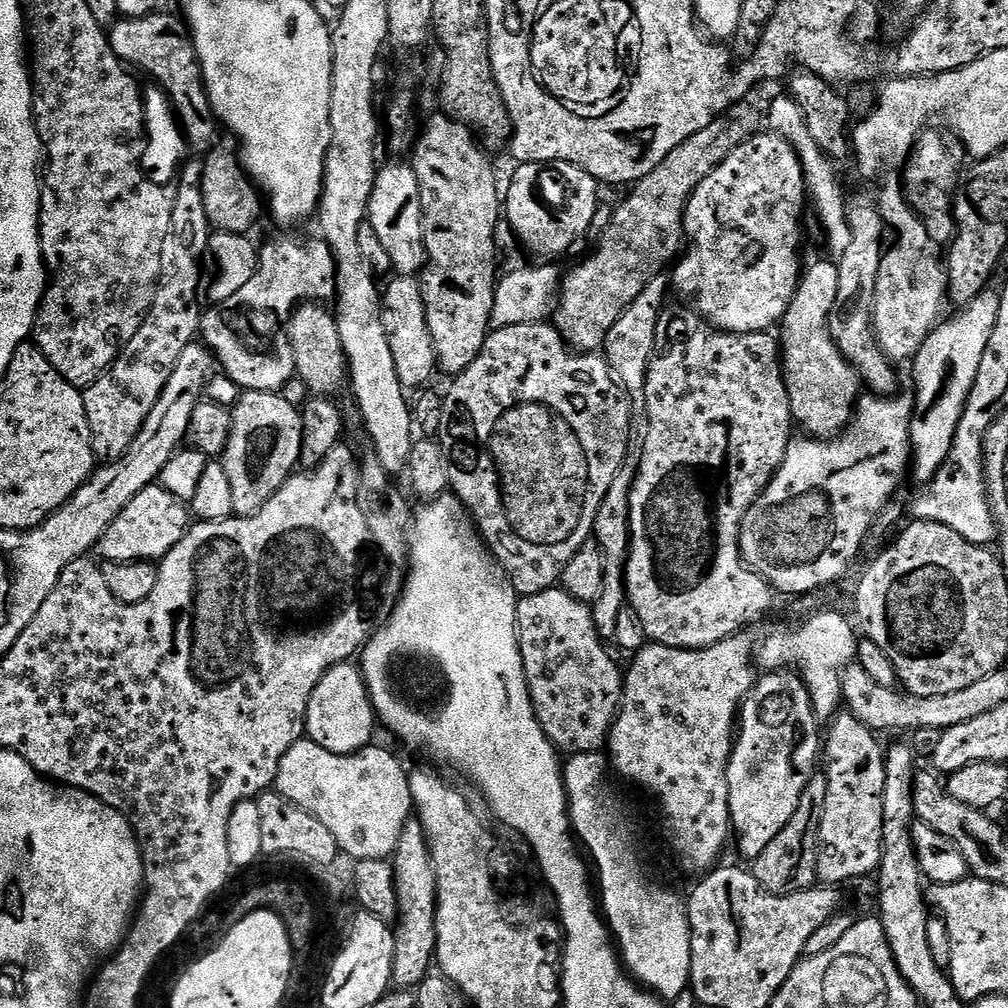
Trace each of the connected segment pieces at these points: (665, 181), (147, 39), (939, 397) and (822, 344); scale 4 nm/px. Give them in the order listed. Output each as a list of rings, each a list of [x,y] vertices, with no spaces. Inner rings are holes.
[[[741,102],[732,105],[727,113],[719,117],[714,122],[710,122],[710,126],[706,126],[706,130],[698,130],[698,134],[694,134],[690,138],[686,138],[686,142],[682,142],[682,146],[678,146],[674,150],[670,150],[670,154],[666,154],[666,158],[662,158],[662,162],[658,166],[654,166],[654,170],[650,170],[650,174],[646,174],[646,178],[642,178],[640,183],[631,189],[632,192],[620,205],[616,208],[616,213],[612,216],[612,221],[608,224],[608,229],[604,232],[604,241],[600,244],[600,249],[597,250],[593,256],[588,256],[572,273],[563,277],[558,293],[558,299],[554,304],[554,327],[560,331],[564,341],[573,349],[579,350],[584,354],[592,354],[597,350],[603,349],[604,339],[610,330],[610,326],[614,326],[614,322],[618,322],[618,318],[622,315],[627,308],[634,302],[634,298],[638,298],[638,294],[642,294],[642,290],[651,282],[655,276],[661,275],[665,271],[664,264],[671,265],[673,261],[681,255],[682,245],[685,243],[686,237],[684,234],[684,207],[688,204],[688,199],[694,194],[694,190],[702,182],[702,178],[706,178],[706,174],[710,174],[715,168],[723,162],[729,154],[738,146],[742,146],[744,140],[749,140],[751,136],[756,135],[762,128],[762,112],[755,108],[754,105],[748,104],[749,102]]]
[[[157,10],[151,16],[133,20],[117,19],[107,29],[108,41],[121,64],[137,73],[145,72],[157,80],[153,81],[171,101],[191,151],[193,148],[199,154],[207,154],[218,143],[218,121],[212,115],[212,106],[208,103],[208,91],[204,88],[204,77],[200,74],[200,60],[192,46],[189,29],[177,17],[176,21],[174,17],[163,16],[162,13],[163,11]]]
[[[995,291],[979,292],[969,304],[957,311],[960,313],[953,320],[937,323],[911,361],[912,380],[916,383],[914,404],[919,415],[920,412],[929,415],[928,440],[920,430],[913,431],[910,437],[911,443],[920,447],[911,453],[910,460],[914,468],[916,464],[916,476],[923,482],[931,481],[937,470],[949,460],[948,451],[952,448],[950,425],[955,426],[964,413],[964,403],[970,398],[970,390],[978,378],[982,354],[986,354],[986,346],[996,329],[999,309],[1000,298]],[[927,444],[929,448],[924,448]]]
[[[830,259],[820,260],[803,269],[800,277],[800,285],[796,288],[794,298],[786,310],[784,319],[780,321],[778,328],[778,343],[782,349],[782,371],[784,385],[790,398],[792,418],[797,425],[805,428],[809,437],[821,442],[827,442],[837,437],[845,427],[852,423],[852,413],[856,401],[862,395],[862,381],[860,375],[850,366],[850,362],[838,350],[838,346],[832,340],[828,329],[828,313],[831,312],[834,302],[838,298],[838,270]]]

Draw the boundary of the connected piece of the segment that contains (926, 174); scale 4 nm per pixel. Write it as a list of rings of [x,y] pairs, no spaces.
[[[936,126],[921,131],[910,153],[910,159],[903,165],[903,183],[906,185],[910,203],[922,217],[933,241],[951,241],[956,231],[956,221],[952,218],[952,202],[956,188],[965,171],[966,149],[951,131],[939,132]]]

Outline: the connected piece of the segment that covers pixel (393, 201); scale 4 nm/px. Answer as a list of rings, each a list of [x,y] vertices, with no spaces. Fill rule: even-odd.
[[[407,163],[388,164],[376,173],[373,192],[370,194],[367,223],[372,223],[372,232],[382,251],[392,263],[393,273],[402,276],[423,273],[428,259],[424,245],[424,211],[420,205],[420,191],[416,172]]]

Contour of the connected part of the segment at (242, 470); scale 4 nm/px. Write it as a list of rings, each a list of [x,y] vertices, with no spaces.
[[[276,390],[271,392],[245,391],[243,393],[245,396],[242,397],[236,405],[231,405],[230,408],[232,425],[230,426],[230,438],[228,439],[228,445],[226,446],[226,450],[222,457],[222,463],[226,470],[226,478],[230,478],[230,491],[234,493],[234,513],[237,516],[253,516],[262,506],[266,506],[266,502],[270,502],[270,498],[288,481],[289,476],[297,471],[298,465],[301,463],[300,450],[302,442],[304,441],[304,418],[301,409],[299,407],[295,408],[295,406],[292,405],[295,403],[293,403],[287,395],[281,394],[281,396],[279,396],[278,392],[279,391]]]

